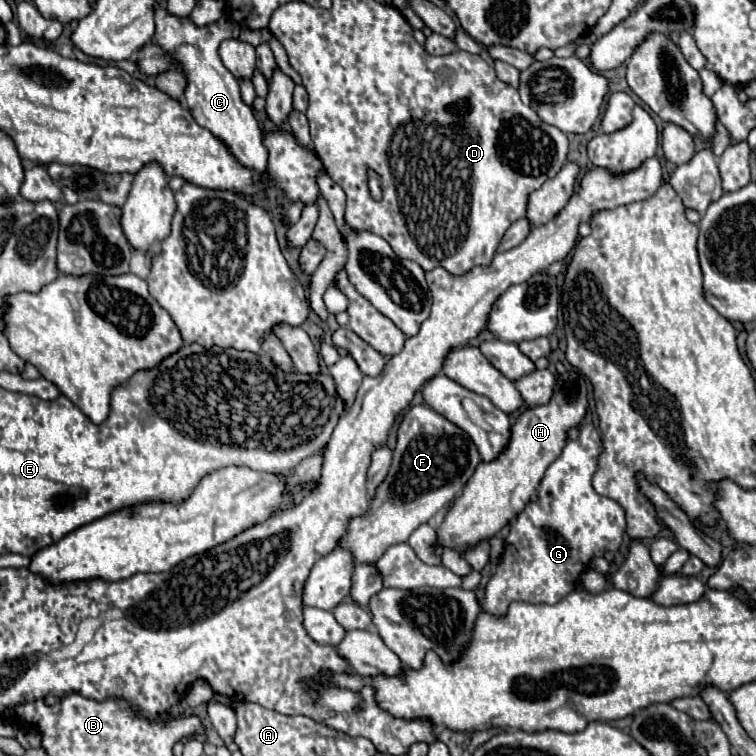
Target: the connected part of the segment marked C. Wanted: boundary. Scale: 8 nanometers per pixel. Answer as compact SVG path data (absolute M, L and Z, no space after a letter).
M164 5L156 9L156 43L172 53L182 63L182 73L188 77L186 87L186 103L192 109L192 117L196 117L198 125L204 125L214 137L220 137L228 151L254 173L262 175L268 169L268 149L264 149L262 129L258 127L252 107L244 105L240 99L240 87L234 75L222 65L218 47L224 39L232 39L240 35L240 27L230 19L220 19L214 25L196 27L190 19L176 19L164 11Z

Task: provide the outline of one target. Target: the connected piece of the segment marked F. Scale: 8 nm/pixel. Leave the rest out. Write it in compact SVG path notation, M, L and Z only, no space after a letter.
M424 403L410 407L398 427L398 443L394 449L390 473L378 487L376 497L370 501L368 513L362 517L354 517L350 521L348 535L340 541L340 547L350 549L354 553L356 563L376 563L386 553L388 547L408 541L408 537L420 525L428 523L440 509L450 505L456 499L456 495L464 489L464 485L468 483L480 461L482 457L472 439L468 437L468 433L464 433L460 427L456 427L454 423L450 423L446 417L436 413L432 407L426 407Z

